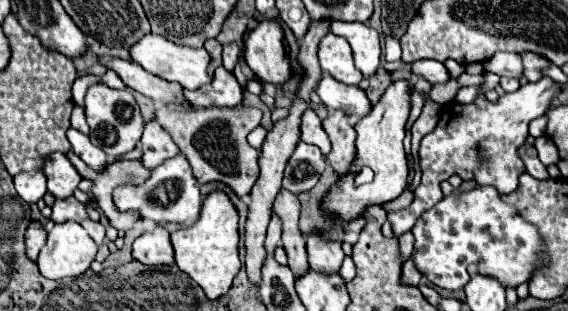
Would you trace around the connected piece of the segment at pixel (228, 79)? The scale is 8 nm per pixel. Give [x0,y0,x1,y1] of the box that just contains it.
[183,66,243,108]

